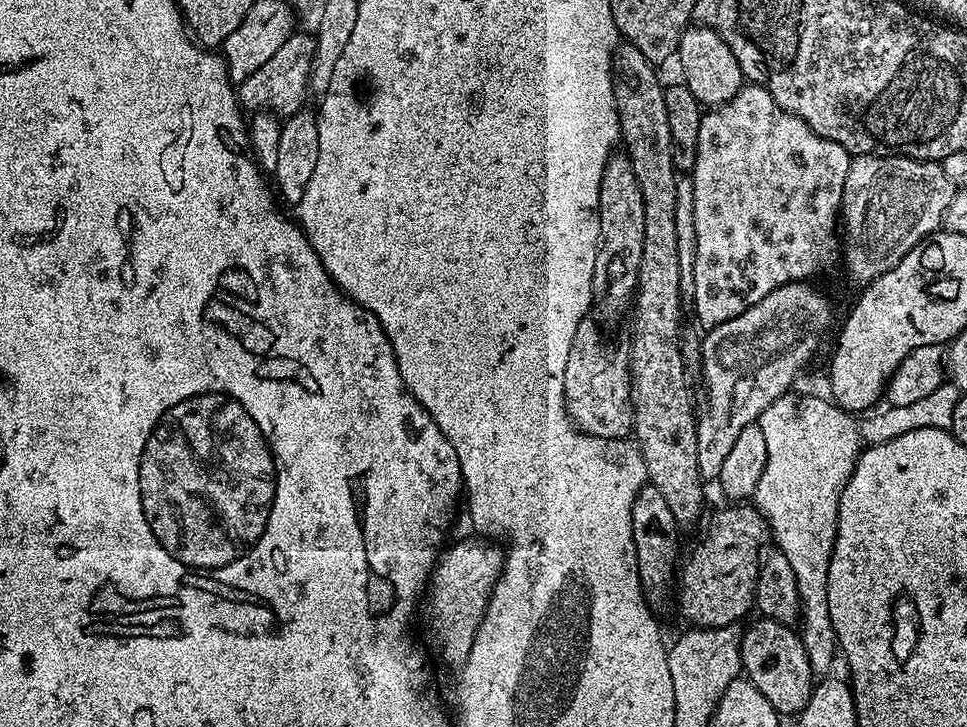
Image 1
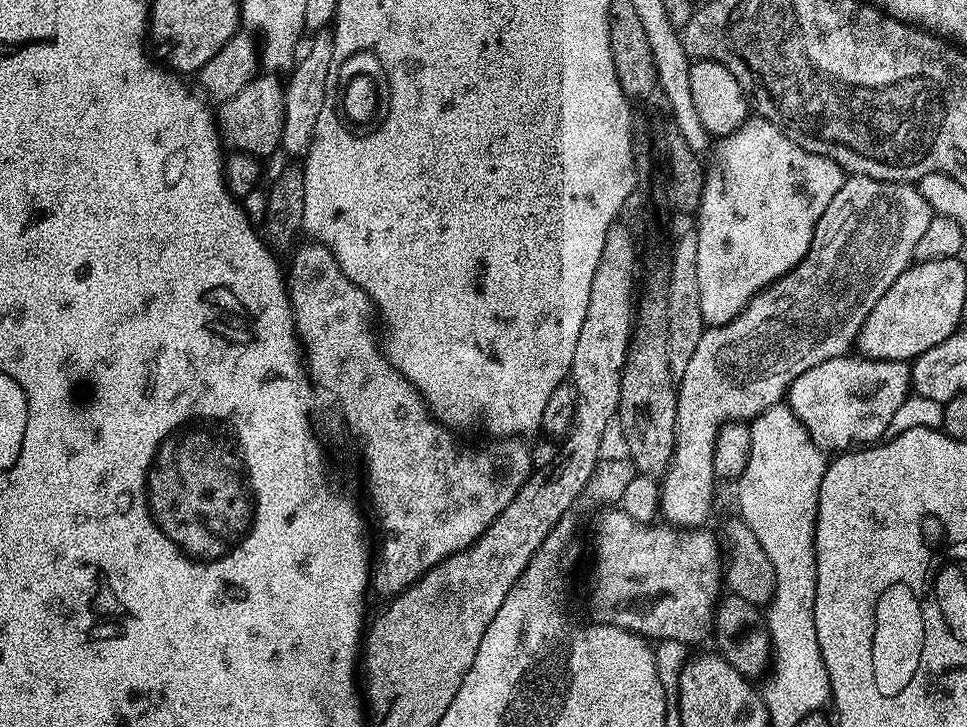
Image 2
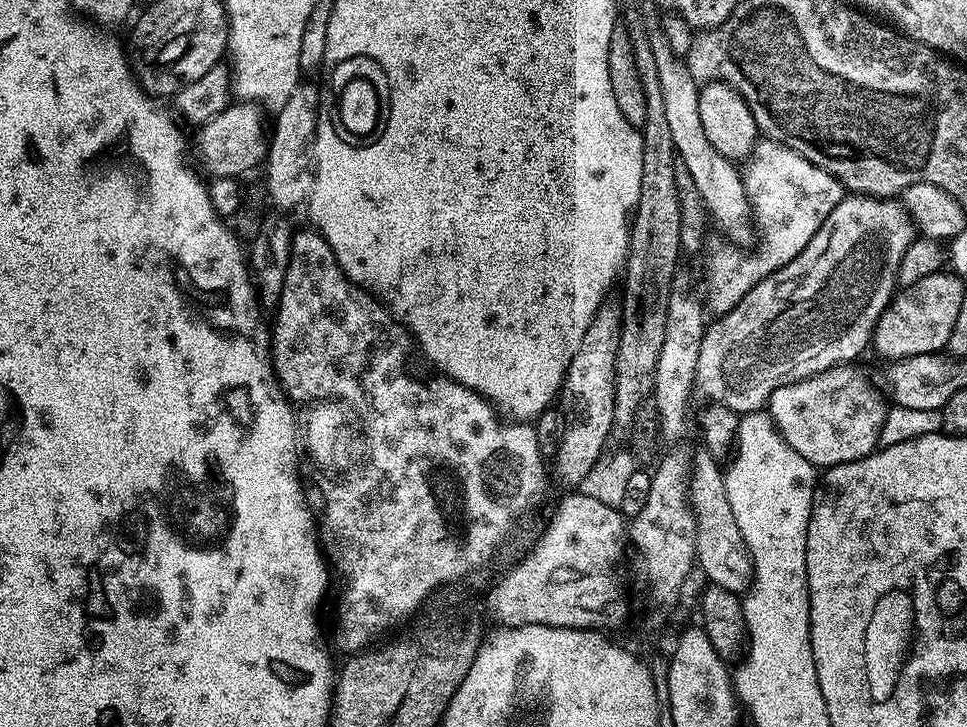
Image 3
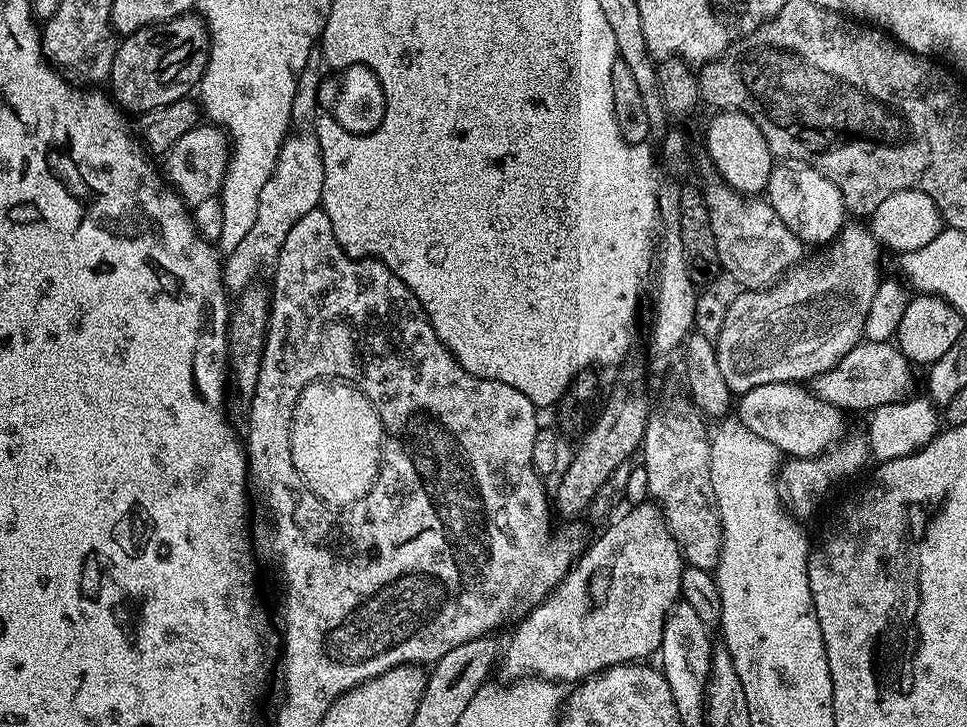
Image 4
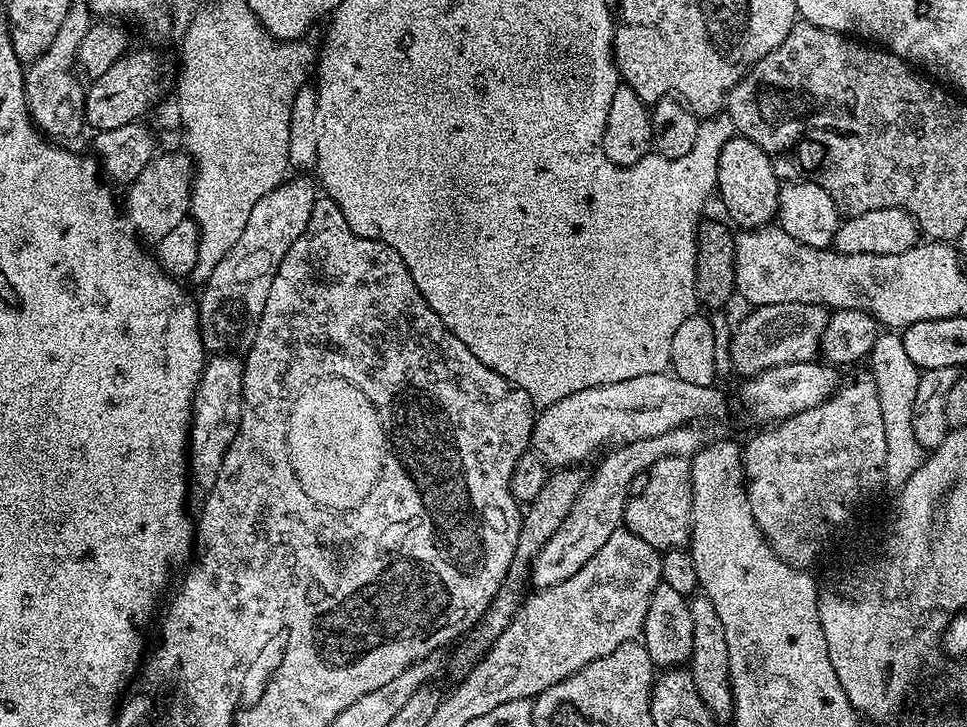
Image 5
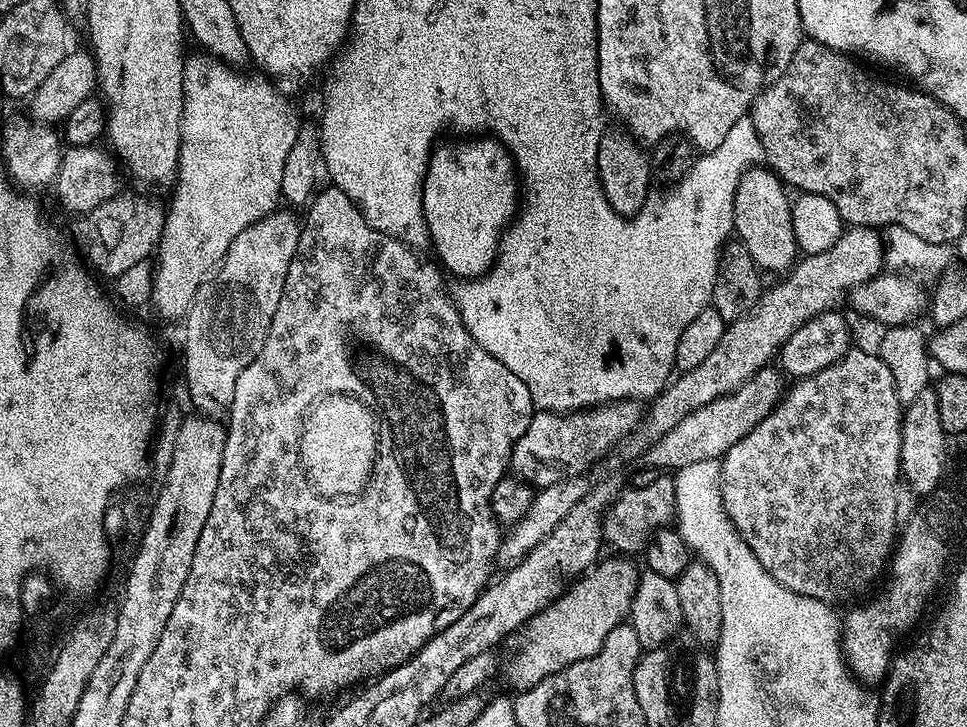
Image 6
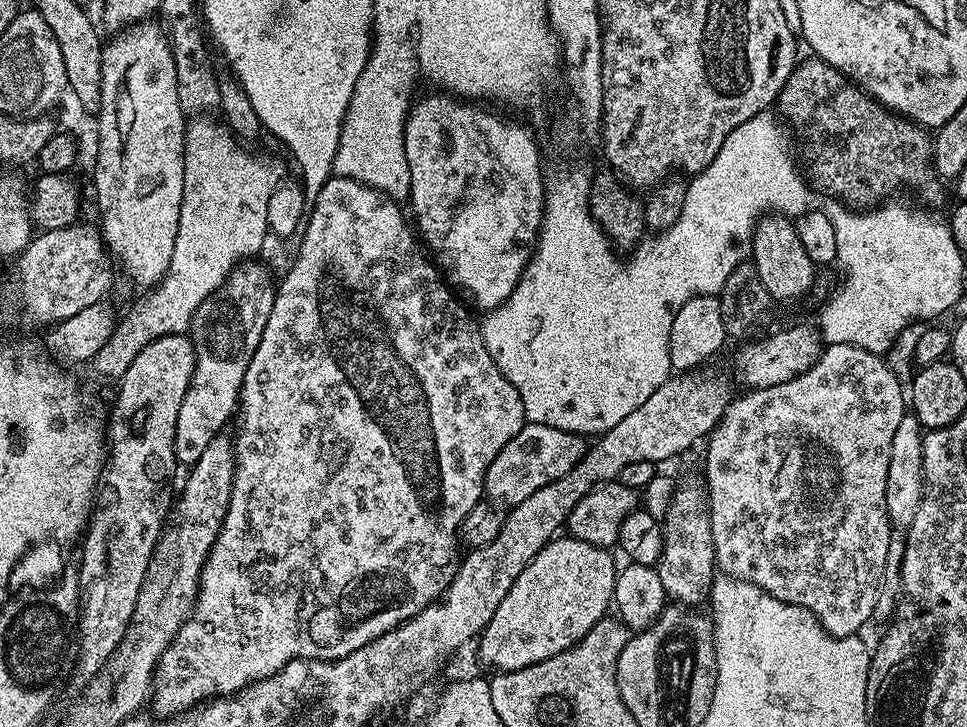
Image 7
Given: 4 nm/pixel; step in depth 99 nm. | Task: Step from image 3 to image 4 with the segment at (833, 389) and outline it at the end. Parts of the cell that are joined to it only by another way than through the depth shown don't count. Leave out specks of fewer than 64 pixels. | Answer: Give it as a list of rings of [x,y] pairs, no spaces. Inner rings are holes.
[[[774,382],[766,386],[754,386],[754,390],[739,397],[734,412],[746,430],[754,430],[758,438],[766,438],[770,446],[788,458],[820,456],[846,436],[845,413],[832,404],[822,402],[811,390],[799,383]]]

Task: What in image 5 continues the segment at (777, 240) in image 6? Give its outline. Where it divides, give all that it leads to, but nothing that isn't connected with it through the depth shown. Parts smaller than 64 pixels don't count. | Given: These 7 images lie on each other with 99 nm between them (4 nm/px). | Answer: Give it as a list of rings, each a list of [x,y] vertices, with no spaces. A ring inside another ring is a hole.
[[[736,134],[722,146],[722,154],[718,154],[718,174],[716,175],[716,192],[718,200],[724,203],[728,211],[727,219],[737,229],[751,230],[771,225],[780,211],[780,189],[782,181],[777,176],[770,162],[768,152],[762,150],[752,140]]]

